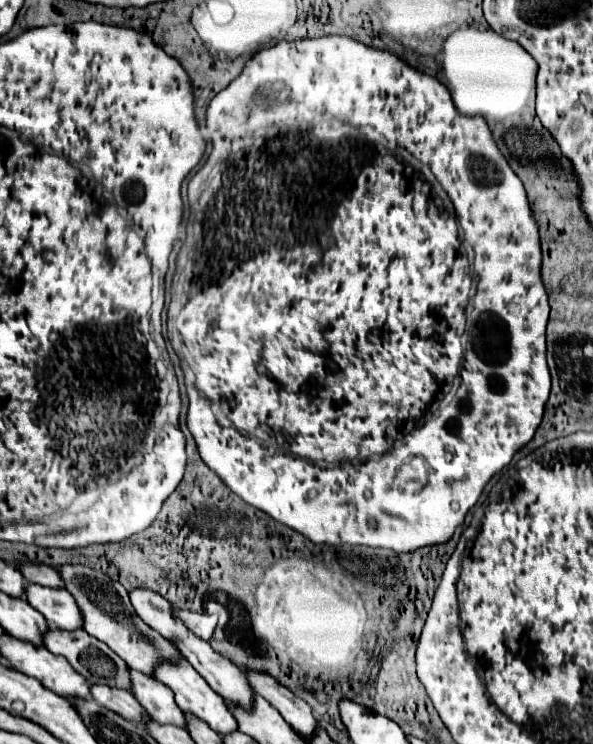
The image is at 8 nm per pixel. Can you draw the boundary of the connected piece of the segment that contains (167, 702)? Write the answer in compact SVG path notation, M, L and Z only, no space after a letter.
M129 670L131 680L131 692L135 700L145 708L145 712L159 724L175 724L183 726L183 712L175 704L171 690L163 684L157 684L151 676L145 676L143 672Z

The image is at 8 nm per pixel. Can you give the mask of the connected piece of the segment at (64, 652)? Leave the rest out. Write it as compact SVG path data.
M49 628L43 634L43 646L49 652L53 652L53 654L63 656L91 684L107 684L107 686L129 690L129 684L127 684L127 664L115 652L111 652L111 648L107 648L107 644L103 644L101 640L89 636L85 630L79 628L79 630L67 632L67 630L61 630L61 628L55 628L55 630Z

